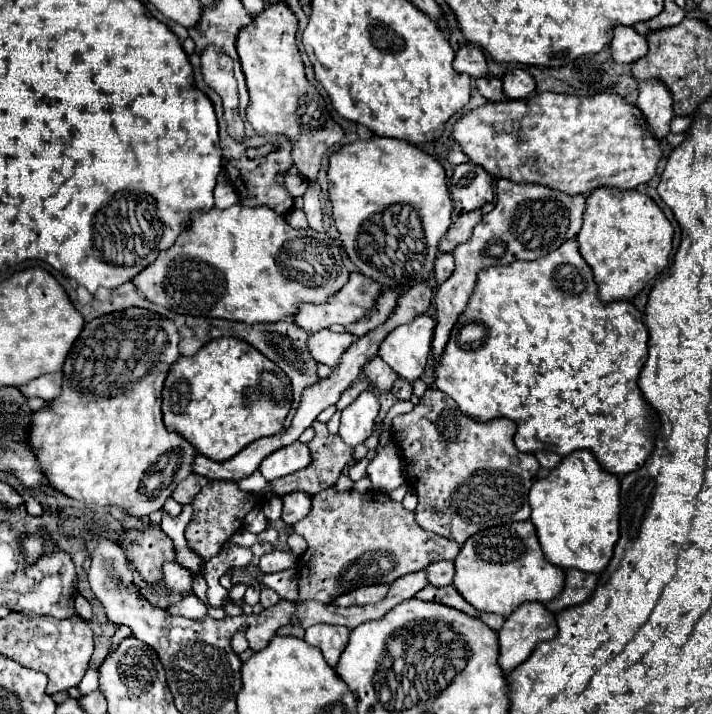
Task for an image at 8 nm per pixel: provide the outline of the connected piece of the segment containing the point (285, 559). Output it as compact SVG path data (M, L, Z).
M272 551L260 557L260 571L264 573L276 573L276 571L284 571L290 567L296 567L298 559L290 553L290 551Z

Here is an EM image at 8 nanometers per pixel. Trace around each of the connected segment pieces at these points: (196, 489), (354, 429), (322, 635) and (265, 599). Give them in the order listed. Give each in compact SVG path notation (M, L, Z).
M190 475L190 477L186 477L186 481L182 481L176 489L174 489L174 493L172 493L172 499L176 499L180 505L186 505L186 503L192 503L192 499L200 493L200 489L204 487L204 485L208 485L210 483L210 479L208 477L202 477L202 475Z
M362 391L354 403L342 409L342 421L340 421L342 441L350 447L364 443L372 435L378 409L380 405L378 405L376 393Z
M320 623L320 625L314 625L314 627L306 629L304 641L314 645L314 647L320 647L326 663L330 667L336 667L342 651L348 645L348 635L350 635L350 629L344 627L344 625Z
M262 587L260 603L262 603L264 607L272 607L272 605L276 605L278 601L280 601L280 597L278 597L278 593L276 593L274 589L270 589L270 587Z

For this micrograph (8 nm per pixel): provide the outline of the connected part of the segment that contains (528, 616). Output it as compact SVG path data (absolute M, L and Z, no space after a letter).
M542 603L520 605L498 631L500 637L500 667L510 673L528 659L532 649L558 635L554 613Z

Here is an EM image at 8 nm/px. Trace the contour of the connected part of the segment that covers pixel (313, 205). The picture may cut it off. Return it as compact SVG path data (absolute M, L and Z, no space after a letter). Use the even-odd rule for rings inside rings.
M310 183L302 199L304 199L304 213L308 217L310 227L316 229L316 231L324 231L322 211L320 211L320 185L318 183Z

